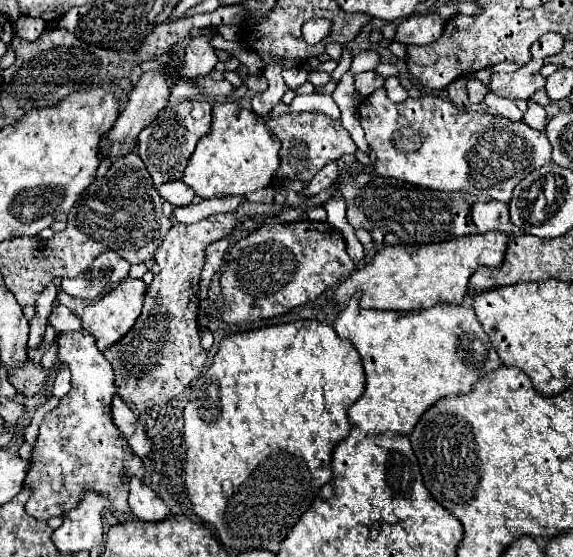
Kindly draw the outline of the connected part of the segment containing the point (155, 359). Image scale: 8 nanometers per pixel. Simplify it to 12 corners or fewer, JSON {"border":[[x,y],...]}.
{"border":[[233,214],[175,224],[143,312],[103,352],[117,396],[143,414],[201,374],[197,290],[205,248],[237,222]]}

